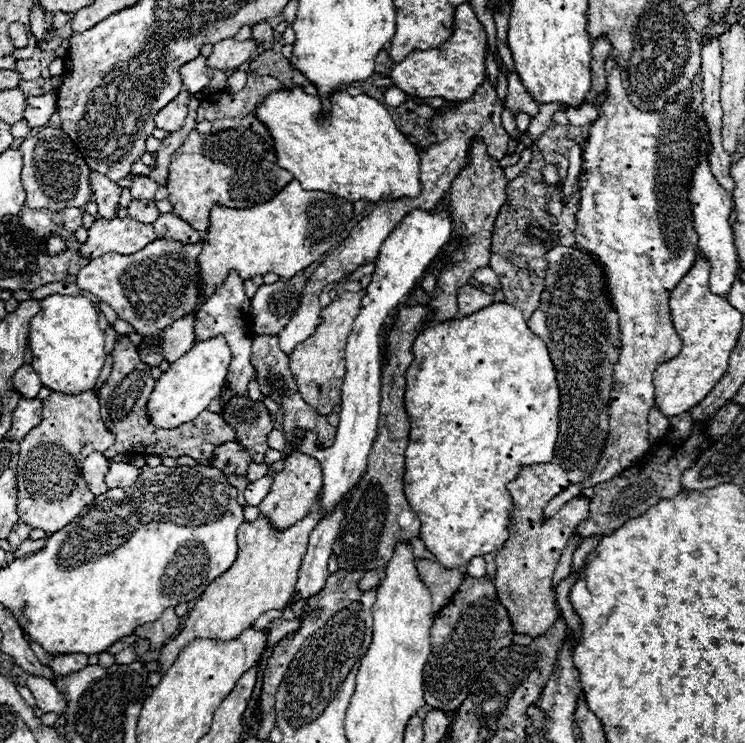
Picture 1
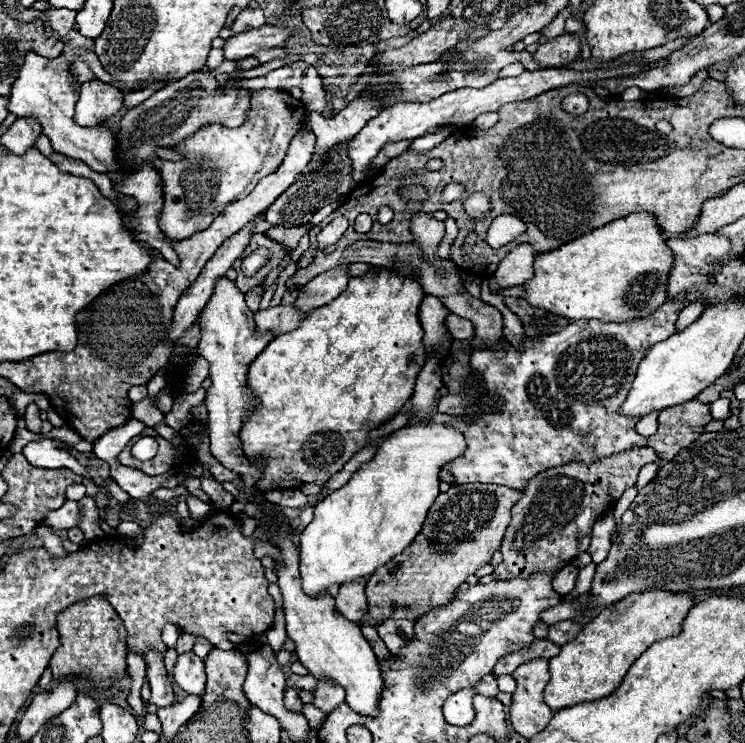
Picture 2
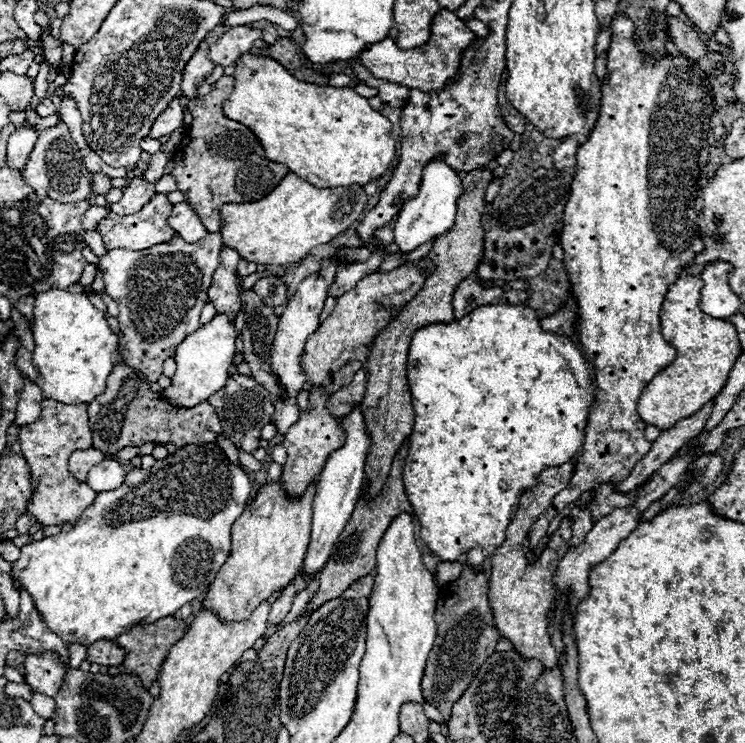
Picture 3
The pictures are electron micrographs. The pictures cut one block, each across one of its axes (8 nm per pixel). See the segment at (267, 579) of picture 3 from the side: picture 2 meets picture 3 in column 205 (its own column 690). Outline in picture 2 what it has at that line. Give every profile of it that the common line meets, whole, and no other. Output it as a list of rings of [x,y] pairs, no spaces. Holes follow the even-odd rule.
[[[648,590],[642,594],[630,594],[602,610],[592,622],[586,624],[574,642],[562,644],[560,654],[550,660],[550,682],[544,690],[544,702],[552,710],[562,710],[564,706],[576,706],[610,696],[648,646],[680,632],[690,608],[692,598],[688,594]]]

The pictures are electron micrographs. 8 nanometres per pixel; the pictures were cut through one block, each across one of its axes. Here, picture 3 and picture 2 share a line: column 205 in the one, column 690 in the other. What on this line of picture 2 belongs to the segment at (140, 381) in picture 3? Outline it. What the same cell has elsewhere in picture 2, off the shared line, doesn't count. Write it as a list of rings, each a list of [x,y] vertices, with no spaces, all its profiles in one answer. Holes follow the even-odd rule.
[[[698,400],[662,410],[658,416],[658,432],[648,436],[648,446],[656,450],[660,460],[672,460],[680,448],[692,444],[704,432],[708,422],[712,422],[710,404],[700,404]]]

